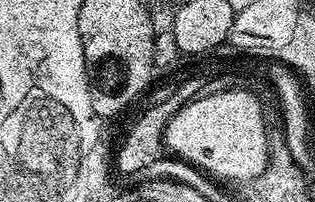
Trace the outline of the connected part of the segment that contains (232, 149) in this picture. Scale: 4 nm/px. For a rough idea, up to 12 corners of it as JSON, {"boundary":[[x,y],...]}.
{"boundary":[[242,88],[198,95],[171,118],[168,151],[240,182],[263,174],[260,104]]}

